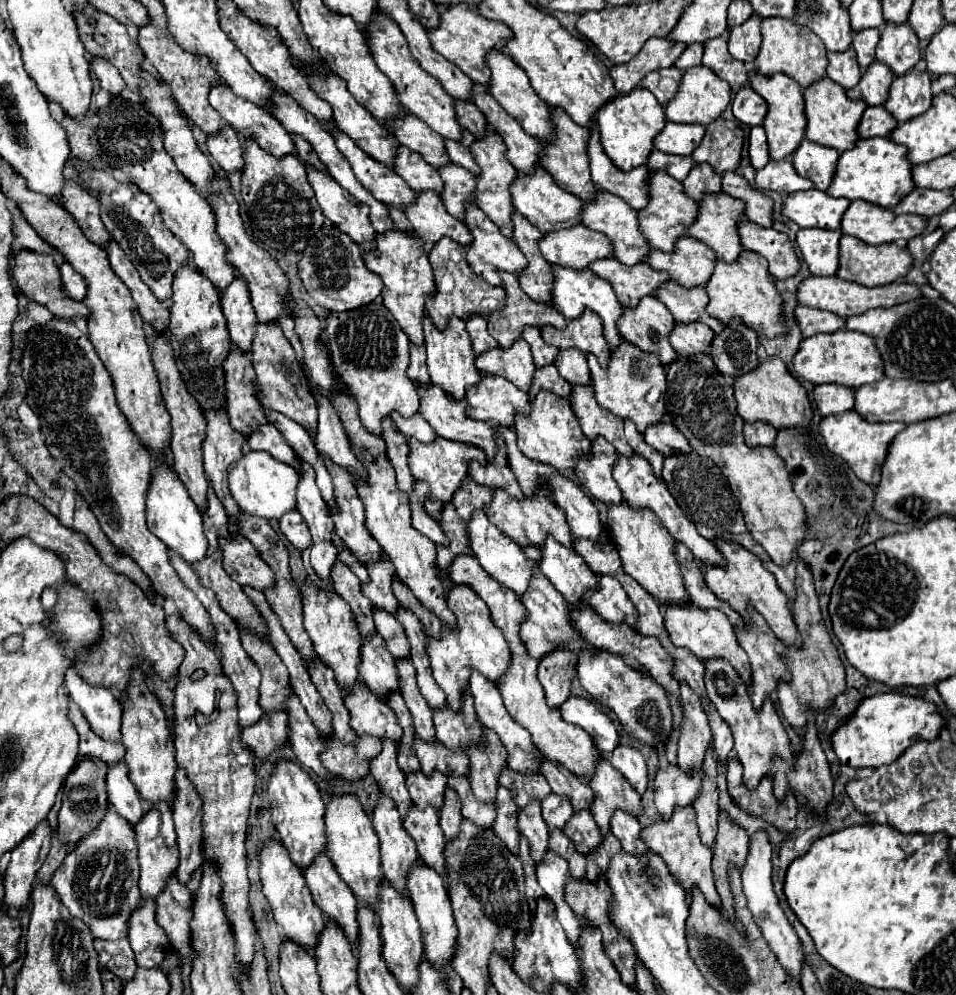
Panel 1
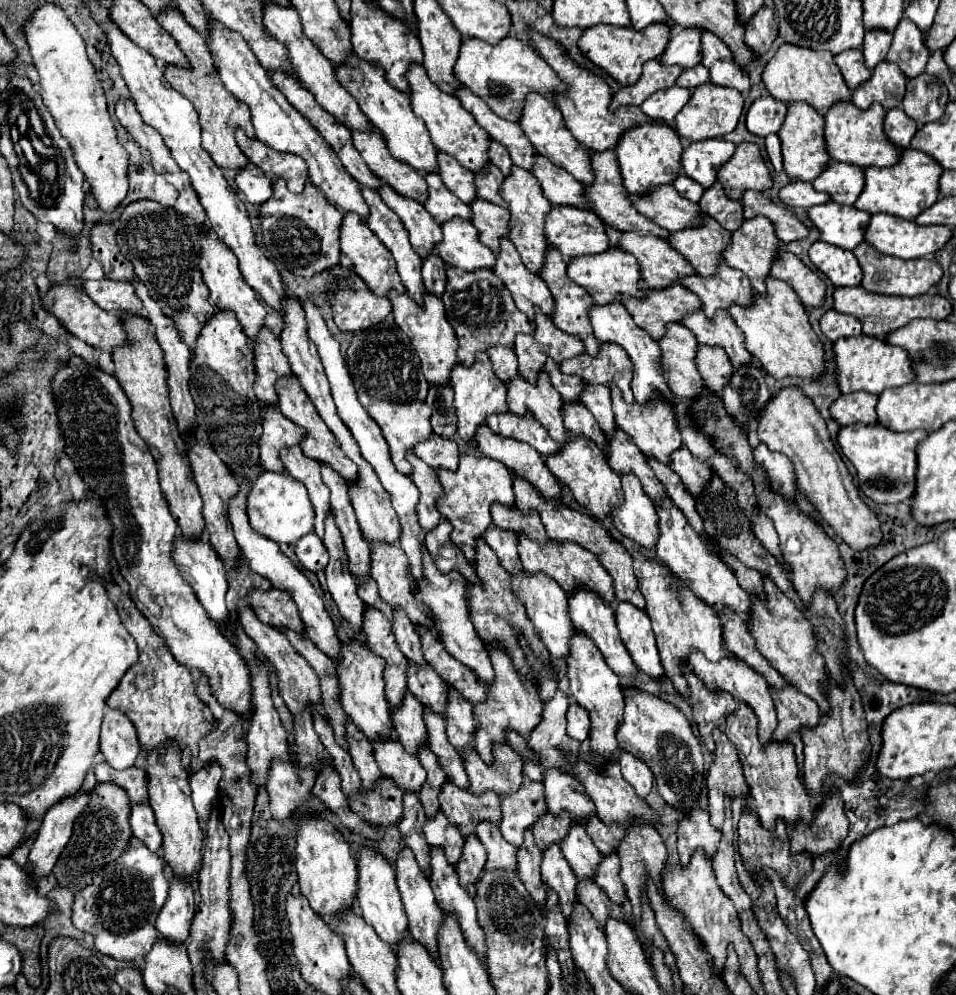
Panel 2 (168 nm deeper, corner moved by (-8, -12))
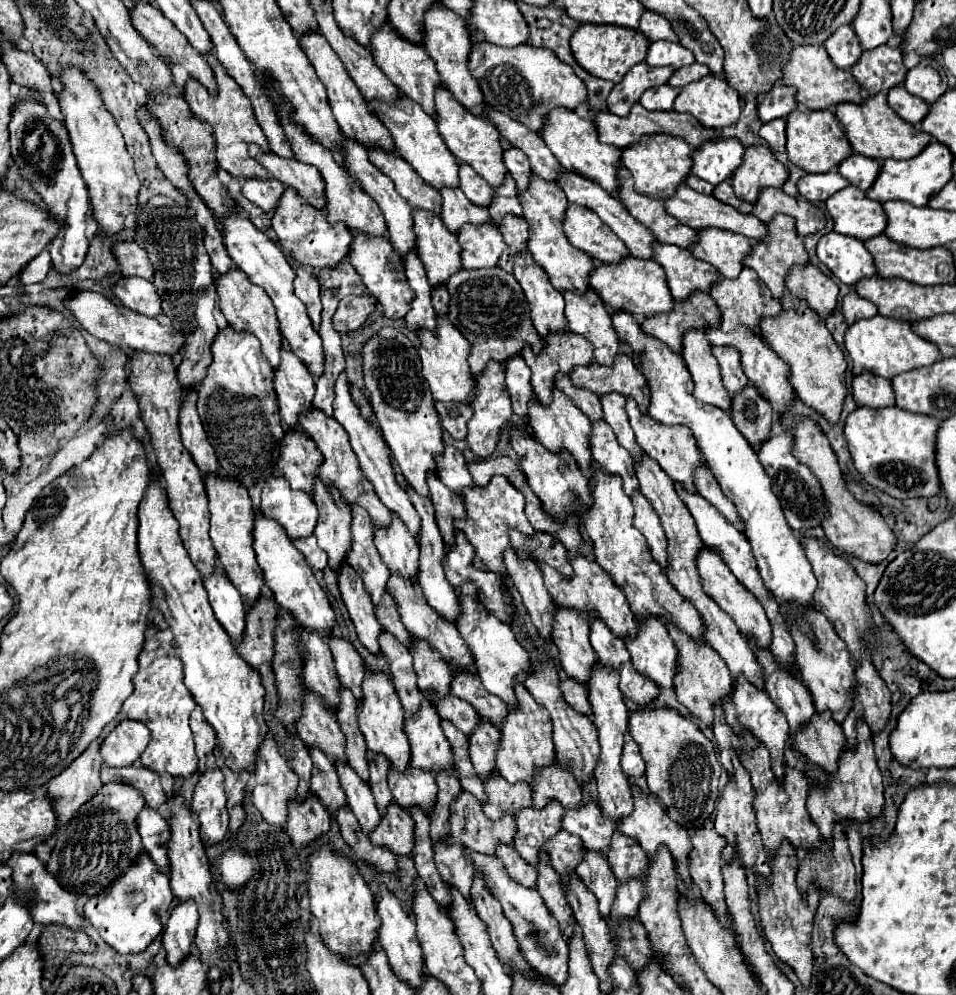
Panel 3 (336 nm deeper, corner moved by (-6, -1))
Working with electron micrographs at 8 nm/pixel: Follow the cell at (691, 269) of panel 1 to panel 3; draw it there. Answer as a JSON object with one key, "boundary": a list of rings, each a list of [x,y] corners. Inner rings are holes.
{"boundary":[[[743,268],[743,272],[739,274],[737,280],[729,280],[729,278],[721,278],[713,290],[711,290],[711,298],[717,302],[717,306],[721,308],[723,316],[721,316],[721,324],[719,328],[723,332],[733,332],[733,328],[737,326],[745,326],[749,328],[753,334],[761,336],[761,330],[759,330],[759,322],[765,318],[765,316],[777,316],[783,306],[779,300],[775,300],[771,296],[769,288],[759,279],[759,276],[749,270],[749,268]]]}

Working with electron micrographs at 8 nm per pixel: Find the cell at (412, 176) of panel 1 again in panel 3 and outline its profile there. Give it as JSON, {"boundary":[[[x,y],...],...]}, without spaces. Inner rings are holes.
{"boundary":[[[443,188],[441,196],[443,196],[441,220],[453,234],[459,234],[463,224],[485,224],[491,220],[487,208],[469,202],[459,188]]]}

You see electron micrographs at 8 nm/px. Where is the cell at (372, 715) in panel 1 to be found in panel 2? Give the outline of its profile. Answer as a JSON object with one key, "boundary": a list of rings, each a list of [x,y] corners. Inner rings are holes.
{"boundary":[[[395,737],[387,739],[387,743],[371,745],[381,773],[391,777],[401,789],[419,791],[419,787],[425,781],[425,769],[421,767],[417,755],[407,753],[407,749],[403,749]]]}

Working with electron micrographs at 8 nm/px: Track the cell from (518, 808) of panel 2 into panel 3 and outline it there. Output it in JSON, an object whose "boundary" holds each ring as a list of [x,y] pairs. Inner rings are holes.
{"boundary":[[[551,800],[543,810],[523,808],[515,814],[517,836],[513,848],[527,864],[537,866],[537,852],[545,850],[545,840],[549,840],[549,836],[561,832],[563,814],[563,806],[557,804],[557,800]]]}

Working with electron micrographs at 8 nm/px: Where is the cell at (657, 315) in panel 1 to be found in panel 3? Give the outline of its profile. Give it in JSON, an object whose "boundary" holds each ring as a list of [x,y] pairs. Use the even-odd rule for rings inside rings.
{"boundary":[[[689,330],[683,338],[685,364],[695,382],[695,398],[703,404],[717,406],[725,412],[731,410],[731,394],[725,390],[721,380],[721,370],[711,352],[711,344],[705,340],[703,332]]]}

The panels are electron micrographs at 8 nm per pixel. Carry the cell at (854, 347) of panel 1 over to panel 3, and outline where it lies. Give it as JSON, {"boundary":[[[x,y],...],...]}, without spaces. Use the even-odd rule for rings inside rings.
{"boundary":[[[873,316],[867,320],[859,320],[857,324],[849,326],[845,334],[845,348],[853,360],[853,374],[863,374],[867,372],[885,372],[885,374],[875,374],[881,378],[893,378],[893,372],[909,372],[913,368],[921,366],[931,366],[939,360],[937,344],[917,336],[911,328],[911,322],[895,320],[889,316]]]}

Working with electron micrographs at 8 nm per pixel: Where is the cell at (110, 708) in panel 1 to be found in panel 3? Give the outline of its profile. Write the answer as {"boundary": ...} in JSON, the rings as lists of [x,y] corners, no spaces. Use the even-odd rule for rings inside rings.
{"boundary":[[[123,720],[103,742],[101,756],[107,766],[123,768],[139,760],[141,752],[147,748],[151,732],[145,724],[137,720]]]}

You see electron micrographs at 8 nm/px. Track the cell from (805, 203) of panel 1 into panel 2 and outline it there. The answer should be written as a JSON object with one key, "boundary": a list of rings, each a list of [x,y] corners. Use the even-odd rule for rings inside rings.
{"boundary":[[[833,201],[809,209],[809,219],[819,231],[819,239],[843,249],[855,249],[863,241],[869,217],[867,211],[859,211],[853,205],[837,205]]]}

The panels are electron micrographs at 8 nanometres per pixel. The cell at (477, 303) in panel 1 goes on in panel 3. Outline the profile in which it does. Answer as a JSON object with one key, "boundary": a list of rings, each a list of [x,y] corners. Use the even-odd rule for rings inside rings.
{"boundary":[[[497,266],[483,270],[459,270],[449,278],[447,290],[451,294],[447,318],[471,344],[469,366],[475,376],[477,372],[485,370],[485,364],[489,360],[503,364],[503,360],[521,354],[521,348],[525,344],[529,344],[535,354],[541,352],[543,340],[533,328],[529,304],[513,274],[507,274]]]}

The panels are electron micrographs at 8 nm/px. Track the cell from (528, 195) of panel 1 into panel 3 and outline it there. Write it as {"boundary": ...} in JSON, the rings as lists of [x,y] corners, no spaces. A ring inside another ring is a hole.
{"boundary":[[[571,204],[565,214],[563,230],[573,246],[605,264],[619,264],[629,256],[623,240],[619,240],[617,234],[589,208]]]}

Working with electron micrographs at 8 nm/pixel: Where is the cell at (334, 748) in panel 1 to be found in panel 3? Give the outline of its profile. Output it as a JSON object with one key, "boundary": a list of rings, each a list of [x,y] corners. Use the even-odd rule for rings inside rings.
{"boundary":[[[393,802],[377,830],[371,832],[369,840],[373,840],[373,846],[383,846],[391,850],[395,856],[413,856],[415,848],[413,830],[415,824],[411,814]]]}

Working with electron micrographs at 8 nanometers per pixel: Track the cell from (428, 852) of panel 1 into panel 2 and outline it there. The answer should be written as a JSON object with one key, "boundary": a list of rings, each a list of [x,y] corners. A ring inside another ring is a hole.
{"boundary":[[[429,847],[429,859],[431,859],[429,879],[439,907],[445,911],[455,911],[459,915],[461,931],[467,943],[471,943],[471,947],[483,961],[485,937],[477,923],[477,913],[475,913],[477,909],[471,895],[461,887],[455,865],[447,863],[447,857],[443,855],[441,847]]]}

